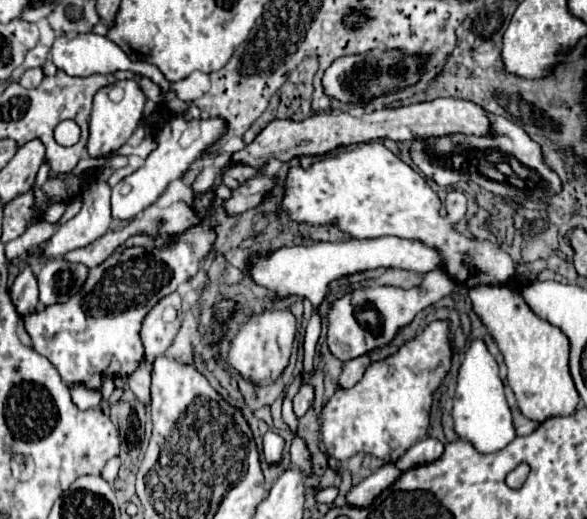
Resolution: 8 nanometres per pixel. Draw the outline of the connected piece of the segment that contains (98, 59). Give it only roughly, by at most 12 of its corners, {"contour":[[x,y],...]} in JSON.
{"contour":[[93,32],[59,36],[53,64],[69,76],[131,70],[167,94],[153,64],[131,62],[115,42]]}

